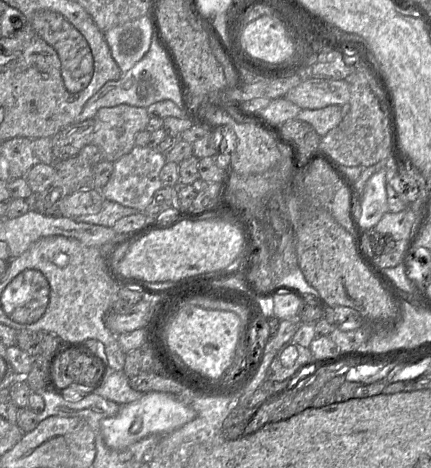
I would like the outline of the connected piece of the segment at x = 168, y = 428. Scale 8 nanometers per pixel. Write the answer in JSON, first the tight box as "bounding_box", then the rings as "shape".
{"bounding_box":[100,392,196,450],"shape":[[[148,392],[135,402],[120,405],[119,412],[101,420],[100,427],[106,445],[114,450],[123,450],[151,435],[167,435],[192,421],[196,411],[187,398],[176,397],[164,392]]]}

